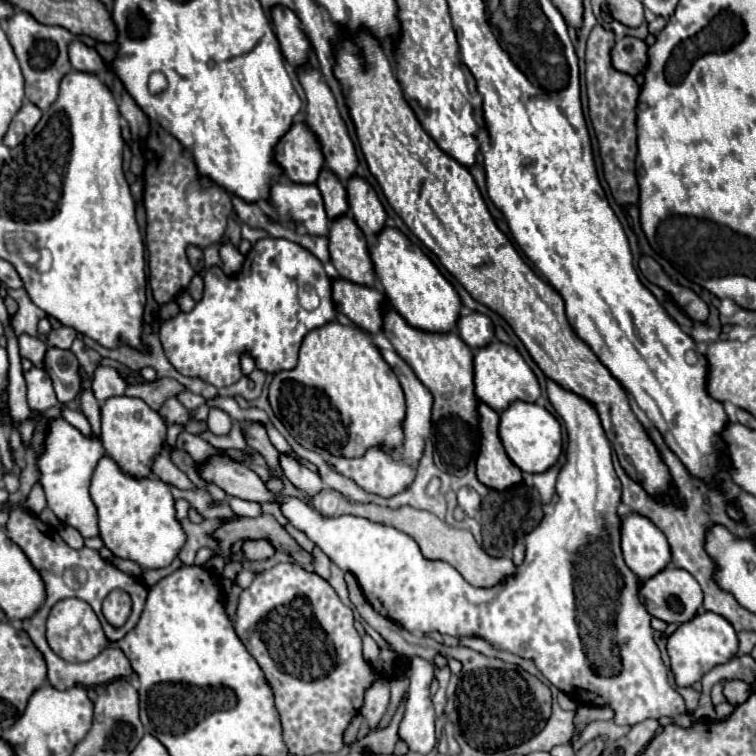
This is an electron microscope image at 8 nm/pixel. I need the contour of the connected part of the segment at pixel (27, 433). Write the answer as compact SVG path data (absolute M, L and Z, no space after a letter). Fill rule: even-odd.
M36 413L34 417L28 417L20 421L18 431L22 437L24 445L30 445L32 435L36 425L44 421L46 431L44 431L44 449L36 457L36 467L38 467L38 483L46 493L48 509L54 511L54 515L64 523L80 531L82 537L96 537L98 535L98 521L96 521L96 507L88 495L90 479L94 473L94 467L98 459L106 453L102 447L100 439L88 439L84 437L78 429L74 429L68 421L64 419L44 419L42 413Z

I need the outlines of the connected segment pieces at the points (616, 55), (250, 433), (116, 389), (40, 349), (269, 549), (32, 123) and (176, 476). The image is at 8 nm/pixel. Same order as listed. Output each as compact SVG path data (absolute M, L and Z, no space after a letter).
M624 37L618 39L610 51L612 57L612 67L616 71L628 73L628 75L638 75L644 71L648 59L646 59L646 49L648 45L642 39L636 37Z
M248 423L244 427L244 433L246 433L246 441L250 447L254 447L264 459L266 459L266 465L270 469L270 475L274 479L284 479L284 471L280 467L280 453L276 451L276 447L270 443L270 437L264 429L264 425L260 423Z
M96 367L94 379L92 379L92 387L94 387L96 399L102 403L108 397L124 395L128 383L114 367Z
M20 335L18 337L20 345L20 355L28 361L32 361L34 367L44 369L44 353L48 351L48 345L40 337L30 337L30 335Z
M244 539L244 543L242 543L242 553L250 561L268 559L270 555L274 555L274 551L276 551L274 545L264 539Z
M24 103L20 107L20 111L14 115L14 119L8 127L8 133L4 135L4 145L16 147L20 141L24 141L24 137L36 127L40 117L42 117L42 111L36 105Z
M160 453L154 457L154 463L152 463L152 473L162 479L164 483L168 485L174 485L178 489L196 489L196 485L192 485L192 481L186 477L184 471L180 471L168 455Z

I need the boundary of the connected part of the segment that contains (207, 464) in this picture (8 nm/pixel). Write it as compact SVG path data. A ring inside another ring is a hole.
M212 453L206 457L206 461L194 463L194 469L206 485L214 483L232 497L258 503L272 501L278 497L264 487L260 477L254 471L250 471L248 465L234 461L226 453Z

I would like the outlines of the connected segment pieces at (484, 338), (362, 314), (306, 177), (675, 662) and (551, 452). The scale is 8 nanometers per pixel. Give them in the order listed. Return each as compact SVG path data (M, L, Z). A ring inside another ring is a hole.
M470 311L466 315L460 315L458 319L458 335L464 339L464 343L472 349L480 349L490 343L494 337L494 327L492 321L476 311Z
M332 279L332 301L334 301L336 311L346 315L354 325L364 327L364 331L368 331L372 335L382 331L382 305L386 301L382 291L378 291L374 287L352 283L346 279Z
M294 123L278 141L274 161L294 183L314 183L324 165L320 145L304 123Z
M704 611L704 613L698 613L692 621L682 623L668 637L666 649L668 649L670 667L676 677L678 687L690 687L692 683L700 681L704 673L708 673L712 667L720 663L728 663L738 653L738 637L732 625L724 617Z
M514 401L500 413L500 425L498 433L502 439L502 445L506 449L506 455L510 461L520 467L526 473L544 473L550 469L560 453L562 453L562 429L556 417L546 411L544 407L536 403L526 403L526 401Z

